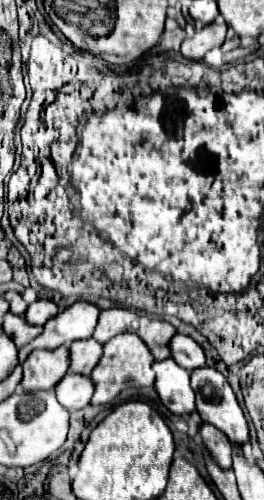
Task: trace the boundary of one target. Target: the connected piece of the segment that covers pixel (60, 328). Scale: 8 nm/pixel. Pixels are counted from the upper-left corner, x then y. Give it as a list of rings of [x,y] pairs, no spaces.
[[[78,300],[66,310],[62,310],[56,318],[48,320],[44,326],[44,332],[34,338],[28,346],[20,348],[18,358],[20,362],[26,360],[26,356],[34,348],[58,348],[62,344],[72,344],[76,340],[88,340],[94,334],[94,328],[98,324],[100,308],[96,304],[90,304],[86,300]]]

